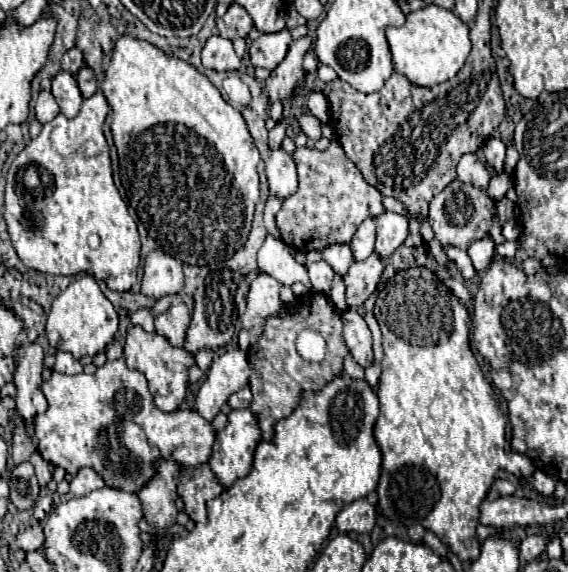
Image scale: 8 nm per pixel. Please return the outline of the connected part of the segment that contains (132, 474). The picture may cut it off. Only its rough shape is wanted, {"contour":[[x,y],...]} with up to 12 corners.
{"contour":[[124,358],[52,372],[44,460],[138,492],[156,458],[206,464],[216,430],[160,412]]}

